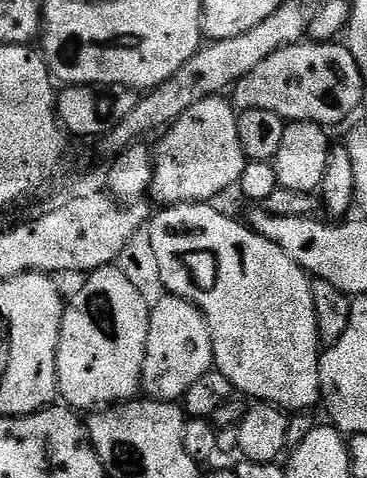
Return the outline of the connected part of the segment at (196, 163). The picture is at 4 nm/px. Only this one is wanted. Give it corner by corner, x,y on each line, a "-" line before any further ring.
226,95
210,96
197,106
193,106
180,120
176,120
162,133
163,141
159,149
154,149
155,173
151,178
150,199
155,199
159,206
173,204
201,204
214,201
214,196
222,194
226,188
234,189
245,170
248,158
241,150
241,138
237,134
239,121
237,109

